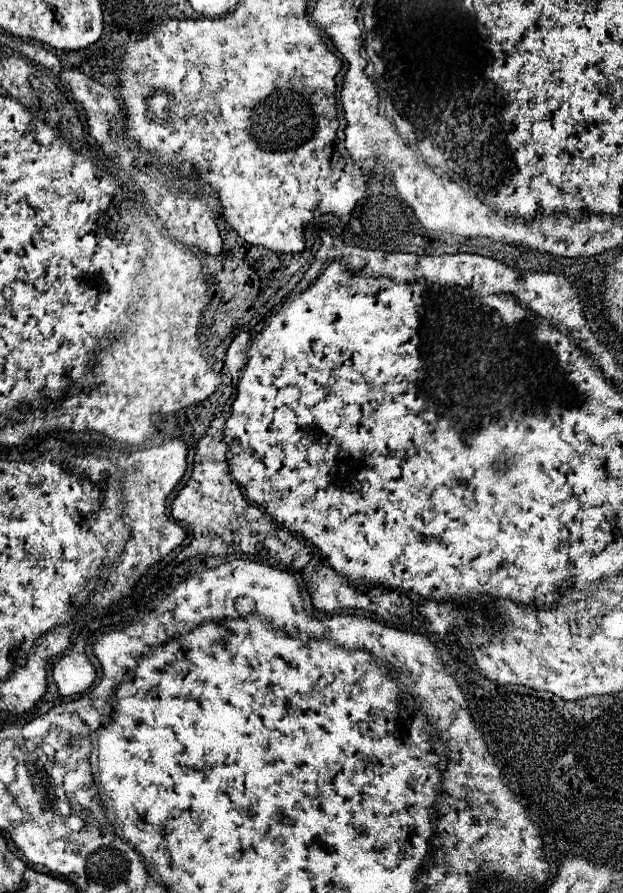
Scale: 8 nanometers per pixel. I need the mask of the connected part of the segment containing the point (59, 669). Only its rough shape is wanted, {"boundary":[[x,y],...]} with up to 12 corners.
{"boundary":[[86,638],[52,666],[62,696],[88,690],[96,678]]}

